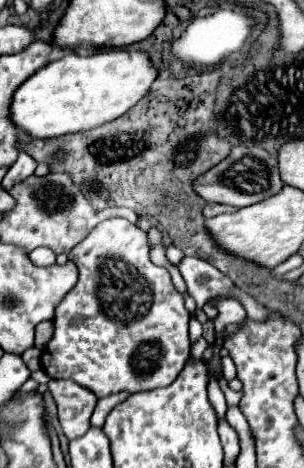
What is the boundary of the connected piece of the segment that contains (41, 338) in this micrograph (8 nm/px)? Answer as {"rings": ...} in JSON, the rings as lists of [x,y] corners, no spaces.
{"rings":[[[45,320],[41,324],[37,324],[35,328],[35,346],[41,350],[53,336],[53,322],[51,320]]]}

